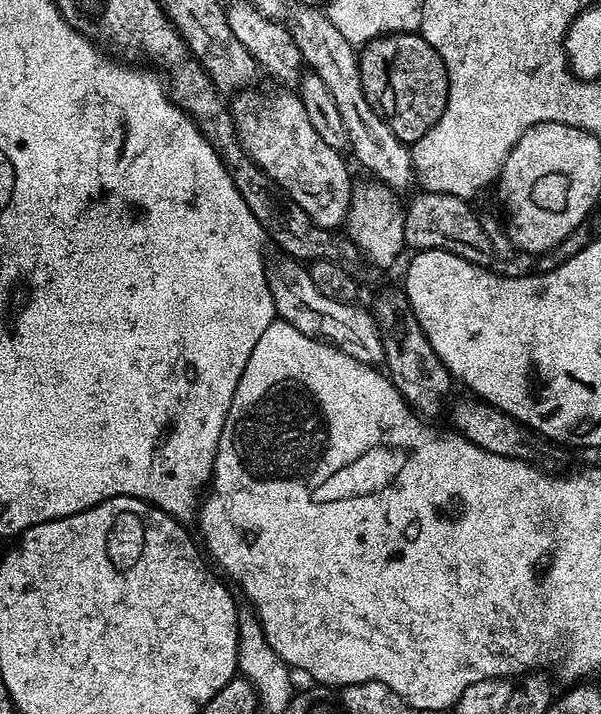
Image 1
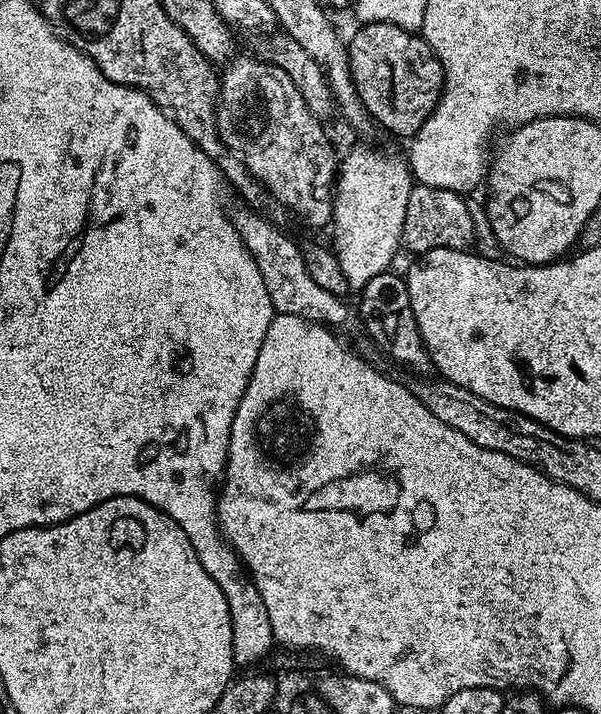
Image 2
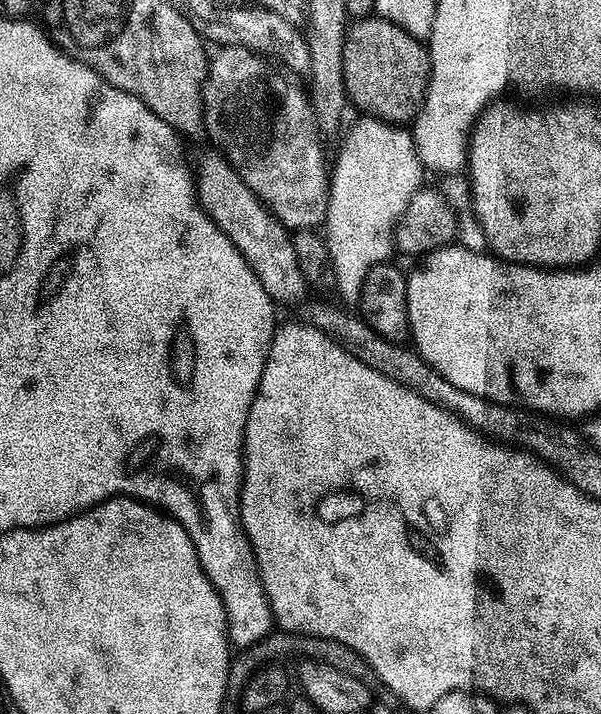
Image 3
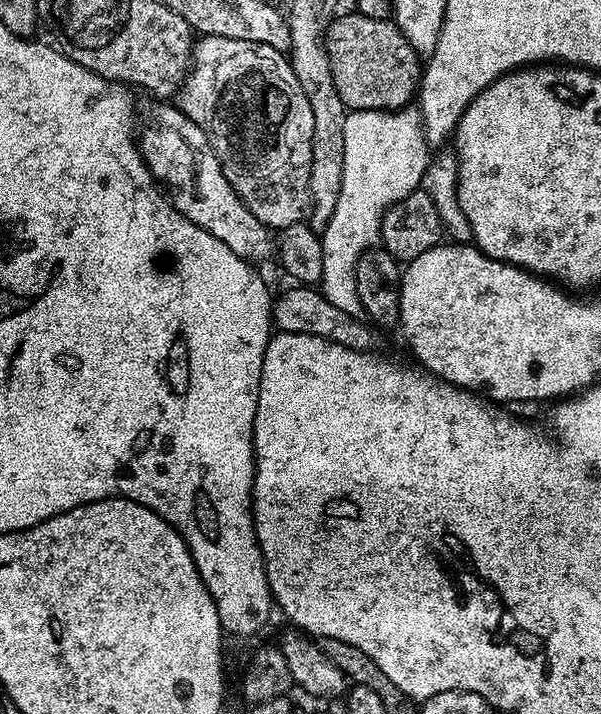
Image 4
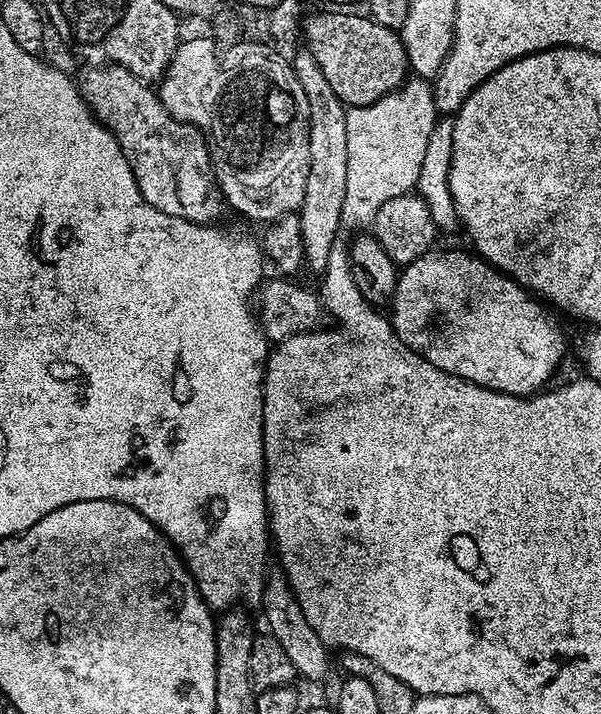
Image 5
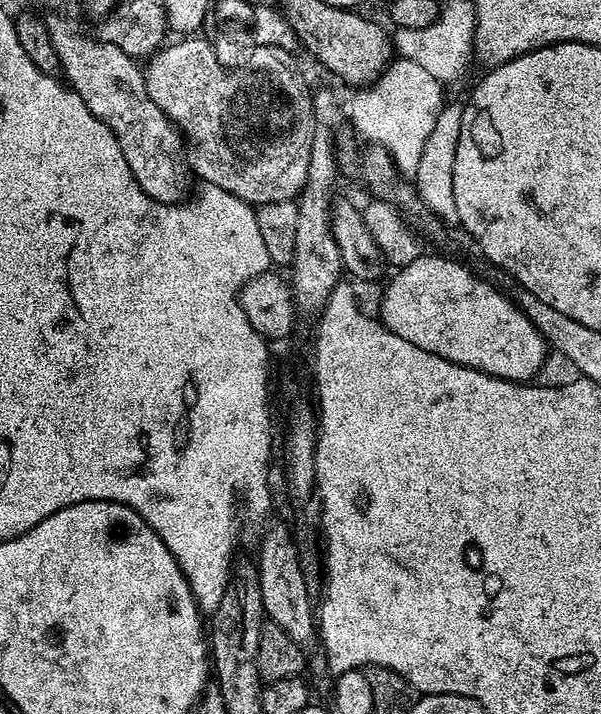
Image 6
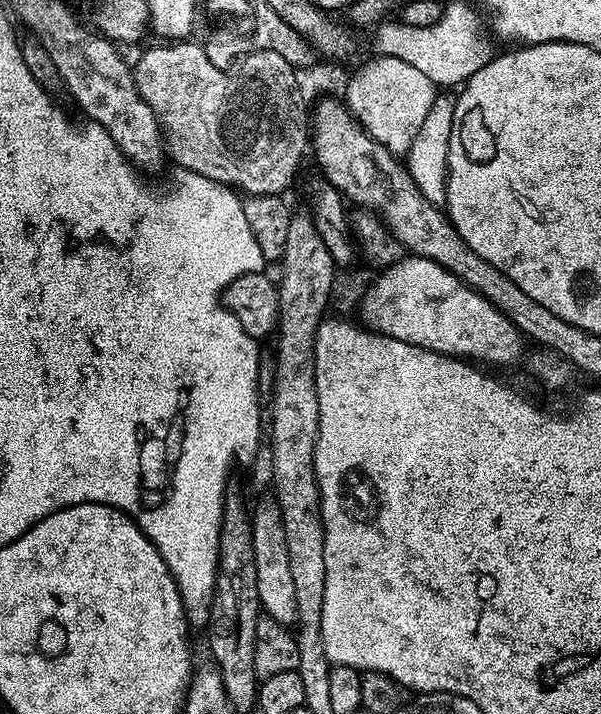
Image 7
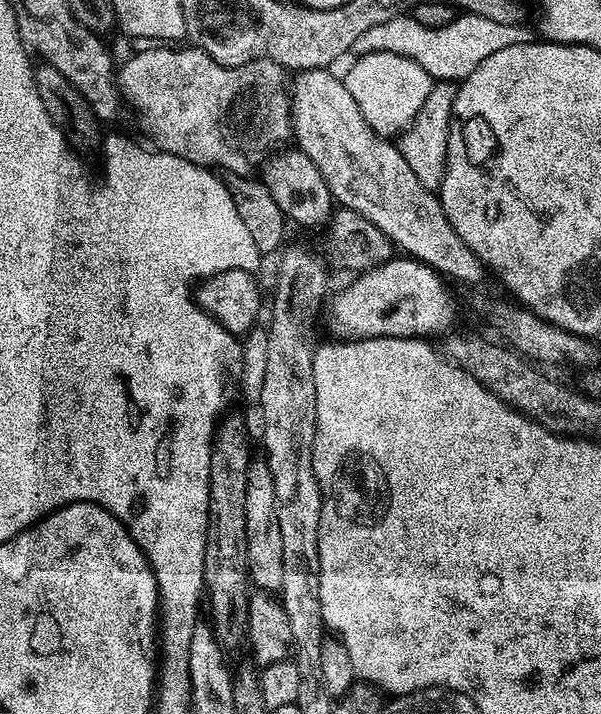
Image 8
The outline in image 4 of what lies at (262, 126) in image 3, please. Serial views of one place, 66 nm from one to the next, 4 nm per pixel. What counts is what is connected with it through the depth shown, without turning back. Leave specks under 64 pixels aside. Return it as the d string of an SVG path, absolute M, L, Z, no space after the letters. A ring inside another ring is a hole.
M200 36L192 49L192 63L185 75L178 93L178 107L186 113L195 124L202 126L206 138L210 138L210 146L214 146L214 154L218 154L222 170L234 186L234 190L246 202L246 206L256 218L267 228L279 230L286 226L303 224L309 219L312 210L310 198L310 166L312 162L312 139L314 138L314 110L310 110L310 102L306 102L306 94L294 74L291 63L281 58L282 53L265 44L259 45L249 40L238 38L222 38L221 36Z

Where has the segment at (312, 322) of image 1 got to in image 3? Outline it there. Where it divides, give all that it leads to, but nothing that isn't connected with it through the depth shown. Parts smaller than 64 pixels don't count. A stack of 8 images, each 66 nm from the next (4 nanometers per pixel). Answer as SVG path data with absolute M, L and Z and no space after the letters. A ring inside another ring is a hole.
M212 152L205 154L200 169L197 167L194 172L196 195L201 208L224 231L226 238L234 242L238 254L246 258L256 279L262 282L265 296L269 296L280 306L296 303L299 305L305 299L303 296L310 292L310 285L302 270L298 270L298 258L294 255L289 229L269 212L268 207L252 193L250 186L242 182L231 164L223 156Z

